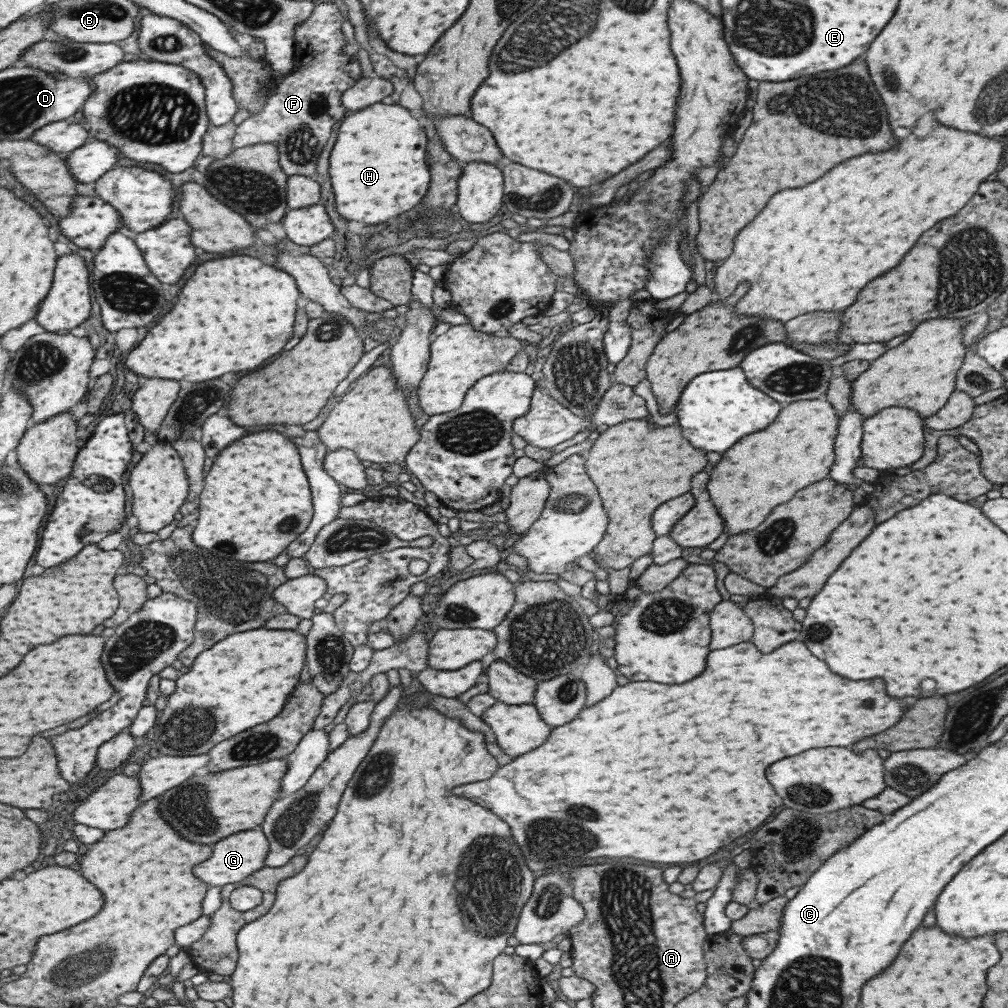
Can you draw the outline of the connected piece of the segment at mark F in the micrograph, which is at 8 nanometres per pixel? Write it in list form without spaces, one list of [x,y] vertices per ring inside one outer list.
[[[332,3],[316,6],[312,17],[301,23],[295,31],[295,68],[277,88],[267,96],[263,112],[249,117],[239,126],[234,146],[246,147],[263,143],[277,143],[280,148],[280,164],[284,172],[311,177],[317,172],[317,160],[329,142],[329,132],[335,122],[343,118],[341,106],[343,92],[359,78],[359,64],[355,55],[341,53],[345,38],[341,34],[341,12]]]

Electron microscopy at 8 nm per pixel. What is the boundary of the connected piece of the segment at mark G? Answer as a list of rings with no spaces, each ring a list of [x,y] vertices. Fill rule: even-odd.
[[[260,828],[238,832],[213,844],[212,858],[197,866],[197,876],[201,876],[210,886],[223,888],[228,884],[242,885],[254,872],[266,866],[270,850],[268,836]]]

